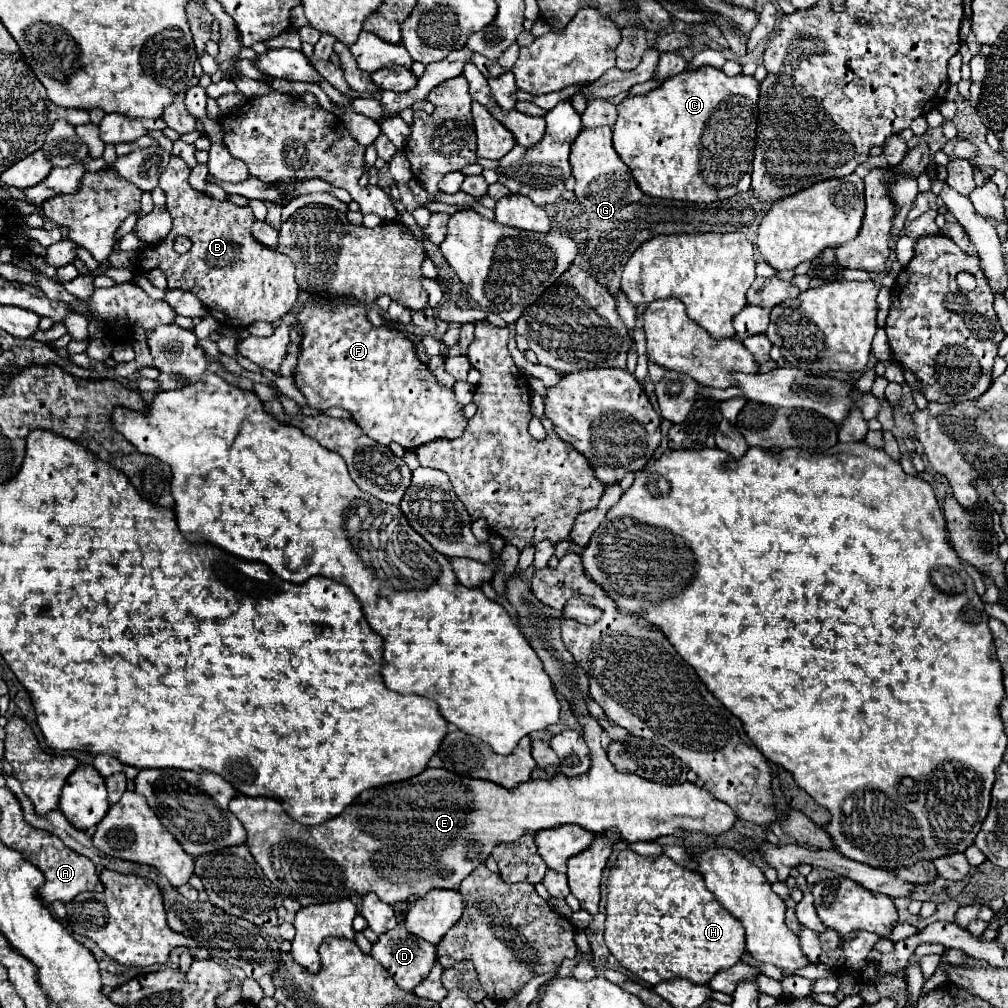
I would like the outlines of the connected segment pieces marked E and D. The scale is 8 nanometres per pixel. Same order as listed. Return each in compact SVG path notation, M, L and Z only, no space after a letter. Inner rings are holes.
M575 711L575 719L579 721L579 725L583 727L583 737L585 737L585 743L589 745L589 753L591 753L591 769L579 777L565 777L565 775L557 775L553 779L537 779L537 781L527 781L523 785L517 785L517 789L501 789L499 785L491 783L491 781L477 781L477 779L463 779L461 775L455 775L447 769L425 769L423 773L419 773L417 777L411 777L407 781L401 781L401 783L391 783L391 785L383 785L383 787L375 787L375 789L367 789L363 791L341 815L321 823L321 825L301 825L297 823L293 817L289 817L285 813L285 809L281 807L279 801L271 799L271 797L247 797L247 795L237 795L231 803L229 803L229 811L243 823L245 831L247 831L247 847L251 851L251 855L255 857L255 861L261 865L263 873L267 875L267 879L273 881L273 885L285 895L285 897L291 897L295 901L299 901L301 905L315 905L315 903L331 903L331 901L339 901L339 899L345 899L345 897L351 897L353 893L359 893L359 895L367 895L367 893L377 893L379 899L383 899L385 903L399 903L399 901L407 901L407 899L417 899L417 897L423 897L427 891L431 891L433 887L437 889L457 889L459 883L475 869L479 867L481 863L485 863L485 859L491 855L491 849L497 845L497 843L511 843L511 841L517 841L523 833L537 833L539 829L549 829L549 827L557 827L557 825L565 825L565 823L573 823L573 825L581 825L585 829L589 829L591 833L601 833L605 829L615 829L619 833L619 837L627 843L635 843L635 841L655 841L659 837L667 837L667 835L675 835L677 831L691 831L691 833L707 833L707 835L721 835L721 833L727 833L733 829L735 821L737 821L737 815L733 813L733 809L715 799L711 793L707 793L707 789L701 789L697 787L695 783L679 783L679 785L661 785L661 783L651 783L651 781L645 781L641 779L639 775L633 775L633 773L619 773L607 759L607 753L605 749L599 745L599 737L603 733L601 725L591 717L591 715L579 715ZM471 789L485 789L485 797L477 797Z
M399 923L395 929L379 935L379 941L371 949L371 957L375 961L379 961L383 965L383 969L387 969L387 973L395 979L395 983L401 989L413 991L429 975L429 971L433 967L433 961L437 959L437 949L435 949L435 945L407 933L405 925Z

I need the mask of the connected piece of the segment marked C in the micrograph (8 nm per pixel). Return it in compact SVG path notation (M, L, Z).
M701 67L695 71L683 71L671 79L667 79L661 87L649 91L647 95L629 95L623 99L617 109L619 117L613 125L613 147L621 161L631 169L633 179L637 181L639 189L651 197L663 197L663 199L679 199L679 201L693 201L693 203L711 203L719 199L733 197L737 193L749 191L751 187L751 163L753 163L753 149L755 149L755 133L757 133L757 99L759 99L759 81L747 75L727 77L723 71L713 67Z

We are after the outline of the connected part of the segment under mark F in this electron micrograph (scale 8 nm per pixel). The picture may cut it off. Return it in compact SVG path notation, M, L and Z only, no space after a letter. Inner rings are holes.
M320 298L313 303L305 303L299 311L297 311L297 323L301 327L301 353L299 353L299 359L297 359L297 367L295 367L295 373L293 373L293 379L295 379L295 385L297 389L303 393L303 397L307 399L307 407L311 409L317 409L317 411L327 411L329 407L343 407L345 411L351 413L351 419L363 429L363 433L367 433L373 441L381 443L381 445L389 445L389 443L399 443L403 449L417 449L419 445L425 445L429 441L435 441L435 439L457 439L461 437L463 429L467 427L467 417L463 415L463 407L457 403L455 399L455 393L453 389L449 387L443 387L437 383L435 375L427 369L425 363L421 363L417 359L417 351L415 351L415 343L401 331L397 329L391 329L387 325L381 325L381 327L375 327L369 319L367 319L367 313L365 313L365 307L357 305L357 303L351 303L351 301L339 301L337 305L332 305L331 300L326 298Z

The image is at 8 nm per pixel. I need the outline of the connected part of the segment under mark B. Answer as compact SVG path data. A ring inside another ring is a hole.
M171 157L167 169L163 171L163 175L159 177L159 187L165 191L167 195L167 209L171 213L173 219L173 229L167 235L167 239L159 245L149 245L143 251L137 253L137 261L135 261L135 269L139 271L151 271L151 269L159 269L165 273L167 277L167 287L171 289L181 289L181 291L191 291L193 295L197 295L205 307L209 309L209 313L223 325L229 329L243 329L249 327L255 321L267 321L273 323L277 319L281 319L283 315L287 315L295 301L297 301L297 281L295 281L295 265L293 261L283 255L277 253L275 249L263 247L259 245L253 235L251 235L251 225L255 221L251 207L237 207L231 201L215 201L209 195L195 191L189 183L189 167L179 161L179 157ZM185 235L191 239L193 247L189 253L179 255L173 249L173 239Z

